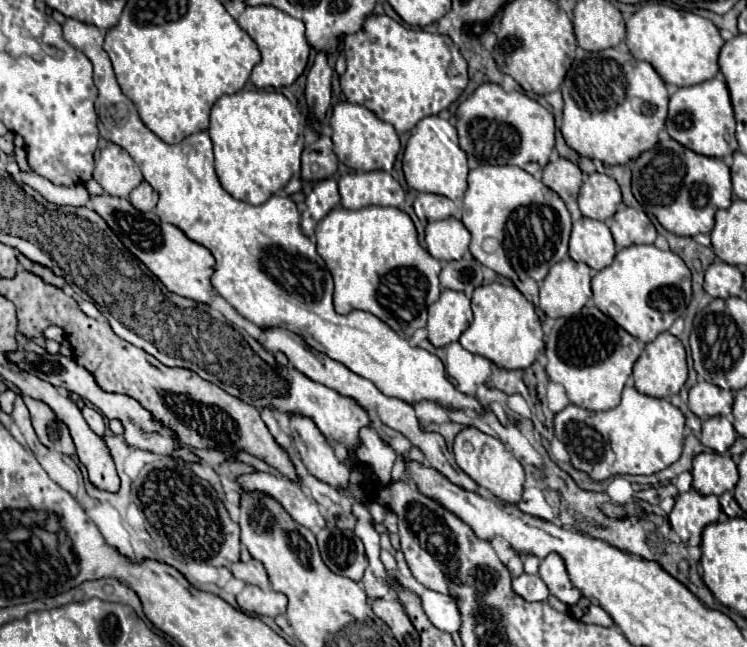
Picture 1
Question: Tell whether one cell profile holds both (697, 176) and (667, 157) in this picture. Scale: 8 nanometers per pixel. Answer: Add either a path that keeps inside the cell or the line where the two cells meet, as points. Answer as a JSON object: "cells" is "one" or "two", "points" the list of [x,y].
{"cells":"one","points":[[677,181]]}

